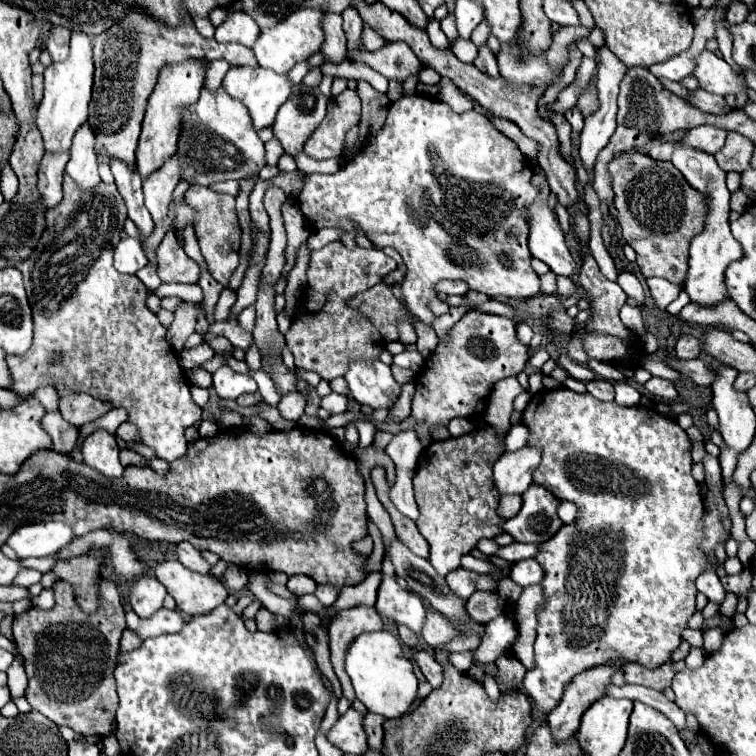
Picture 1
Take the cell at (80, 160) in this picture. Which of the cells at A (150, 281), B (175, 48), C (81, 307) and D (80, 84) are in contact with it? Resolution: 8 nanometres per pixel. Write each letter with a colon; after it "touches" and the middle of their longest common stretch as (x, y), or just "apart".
A: apart
B: touches (94, 140)
C: touches (77, 187)
D: touches (75, 133)

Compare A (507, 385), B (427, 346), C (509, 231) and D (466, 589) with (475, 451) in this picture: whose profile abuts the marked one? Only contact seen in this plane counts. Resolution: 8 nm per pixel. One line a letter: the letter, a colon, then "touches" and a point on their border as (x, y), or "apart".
A: touches (494, 431)
B: apart
C: apart
D: touches (451, 571)

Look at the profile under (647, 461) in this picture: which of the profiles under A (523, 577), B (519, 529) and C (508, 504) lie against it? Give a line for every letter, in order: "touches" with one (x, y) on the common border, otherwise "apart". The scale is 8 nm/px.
A: touches (542, 567)
B: touches (548, 490)
C: apart

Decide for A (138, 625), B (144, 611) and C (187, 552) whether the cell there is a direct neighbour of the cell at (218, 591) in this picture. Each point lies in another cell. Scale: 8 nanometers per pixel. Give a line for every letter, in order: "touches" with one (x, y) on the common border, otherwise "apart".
A: touches (181, 612)
B: touches (160, 582)
C: touches (192, 570)

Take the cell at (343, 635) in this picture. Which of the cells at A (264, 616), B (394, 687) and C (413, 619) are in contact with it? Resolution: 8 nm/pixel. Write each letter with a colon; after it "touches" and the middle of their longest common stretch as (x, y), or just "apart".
A: apart
B: touches (345, 652)
C: touches (378, 613)

